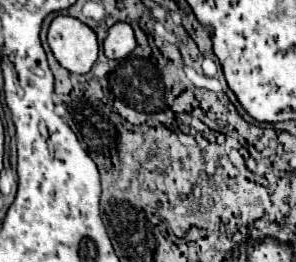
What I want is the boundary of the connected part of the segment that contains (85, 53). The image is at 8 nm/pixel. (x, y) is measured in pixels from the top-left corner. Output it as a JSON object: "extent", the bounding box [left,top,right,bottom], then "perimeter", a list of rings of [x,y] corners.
{"extent":[47,16,97,74],"perimeter":[[[57,16],[49,26],[47,40],[59,64],[73,74],[87,74],[97,60],[97,34],[73,16]]]}

